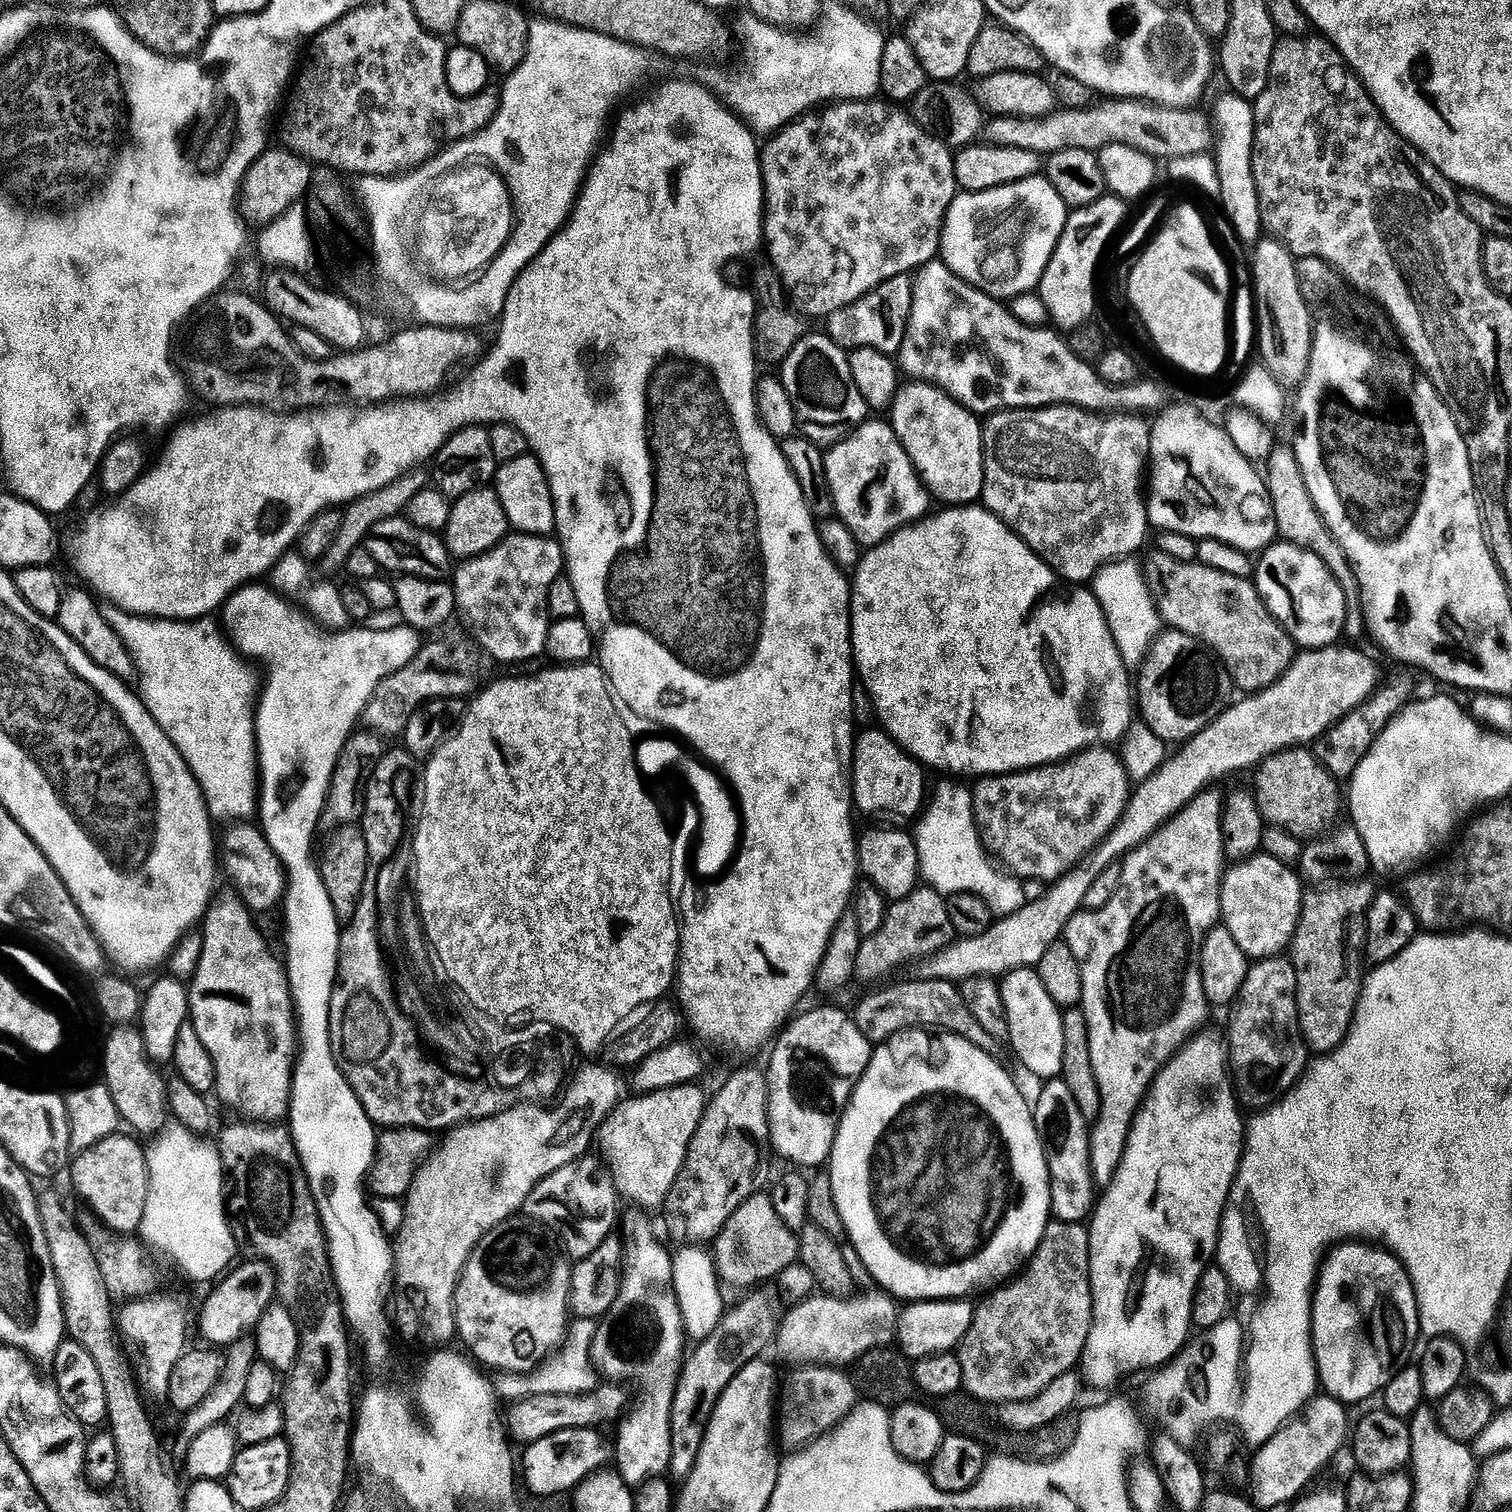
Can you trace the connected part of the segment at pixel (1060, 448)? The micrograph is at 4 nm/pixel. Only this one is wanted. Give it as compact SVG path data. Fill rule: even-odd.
M1067 406L992 413L983 425L983 507L1015 530L1061 581L1087 585L1113 560L1135 557L1150 533L1146 465L1152 454L1152 430L1144 420L1136 414L1093 414Z

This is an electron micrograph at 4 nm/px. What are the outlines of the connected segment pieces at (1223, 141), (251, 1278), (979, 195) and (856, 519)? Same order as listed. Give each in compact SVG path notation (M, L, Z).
M1227 94L1212 108L1211 123L1218 139L1214 144L1214 159L1220 175L1218 203L1224 207L1232 228L1244 240L1261 239L1260 203L1256 197L1256 183L1252 173L1252 147L1256 137L1256 114L1253 105L1235 94Z
M239 1264L233 1267L214 1286L216 1287L205 1300L200 1312L200 1334L216 1348L225 1348L251 1333L262 1314L275 1301L277 1276L271 1268L256 1270L252 1264Z
M1043 175L985 192L961 191L946 214L940 243L942 259L958 278L1001 302L1035 293L1069 211L1058 198L1058 190Z
M869 419L852 435L831 445L826 452L826 474L830 478L835 515L865 549L881 544L900 528L929 515L930 493L900 445L891 423Z

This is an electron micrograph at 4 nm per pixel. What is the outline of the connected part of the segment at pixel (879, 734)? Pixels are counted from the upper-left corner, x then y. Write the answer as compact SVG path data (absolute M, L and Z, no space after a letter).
M876 726L861 731L852 753L852 798L855 807L864 812L919 817L926 804L923 771L925 769L920 761L908 755L887 732Z

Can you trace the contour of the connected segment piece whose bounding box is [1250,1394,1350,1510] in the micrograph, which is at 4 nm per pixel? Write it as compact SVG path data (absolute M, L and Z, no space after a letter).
M1317 1394L1305 1404L1302 1414L1288 1421L1283 1428L1279 1428L1265 1444L1255 1449L1256 1457L1251 1457L1250 1470L1254 1478L1254 1503L1257 1509L1276 1508L1279 1504L1291 1505L1309 1487L1308 1483L1331 1462L1340 1447L1345 1447L1350 1436L1349 1409L1340 1401L1327 1394Z

